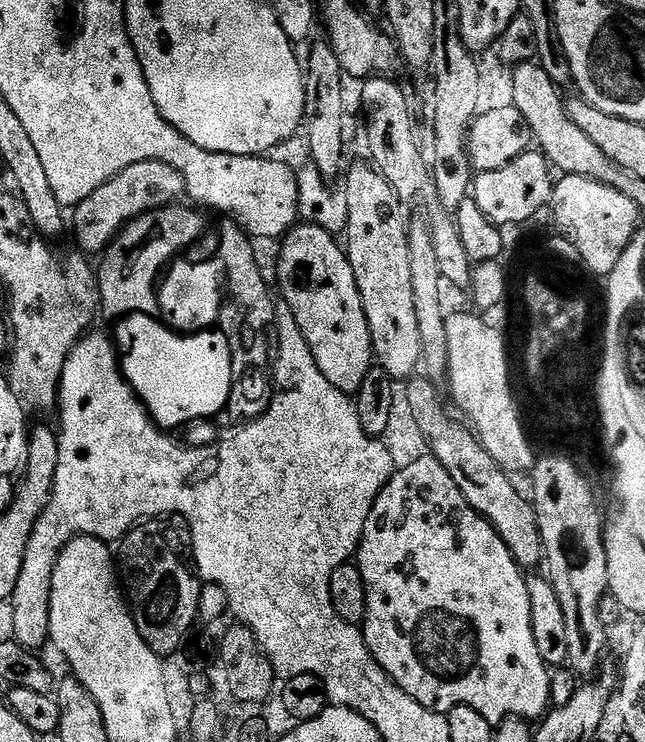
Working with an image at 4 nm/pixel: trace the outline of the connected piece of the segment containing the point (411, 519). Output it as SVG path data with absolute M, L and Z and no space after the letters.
M423 454L405 468L399 469L383 487L363 528L363 538L356 550L357 570L360 571L366 594L366 611L362 621L364 642L393 681L421 706L440 715L447 714L455 705L470 705L487 720L499 722L507 716L532 718L535 712L547 713L551 701L551 683L548 678L549 665L545 664L538 652L538 644L534 640L534 630L531 626L530 594L527 592L526 576L519 564L516 563L510 550L499 534L492 528L491 522L485 520L472 508L470 502L463 497L462 490L455 484L454 479L442 462L431 454Z

